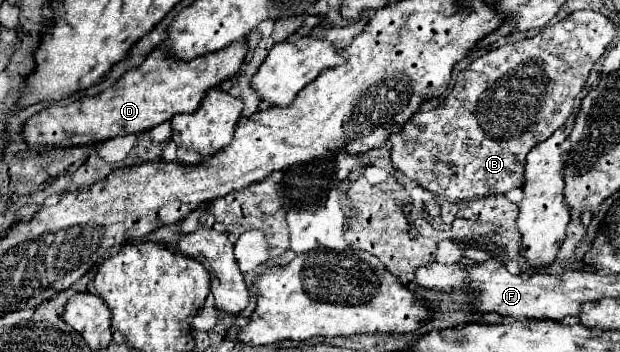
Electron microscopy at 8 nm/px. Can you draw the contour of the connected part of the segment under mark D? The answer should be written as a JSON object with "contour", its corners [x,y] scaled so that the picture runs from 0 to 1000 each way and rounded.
{"contour":[[[379,122],[356,145],[334,151],[311,173],[295,179],[273,168],[263,145],[247,145],[231,173],[231,185],[205,202],[173,259],[150,276],[131,276],[102,304],[85,298],[47,332],[37,355],[34,389],[44,401],[47,418],[63,423],[63,418],[102,418],[102,406],[108,401],[121,418],[121,412],[160,406],[189,384],[240,372],[250,355],[273,344],[285,321],[315,315],[327,270],[340,247],[382,207],[382,196],[395,168],[395,151],[398,128]]]}

